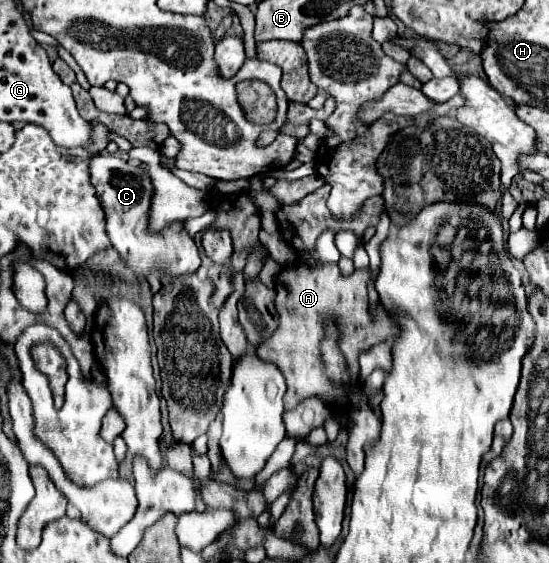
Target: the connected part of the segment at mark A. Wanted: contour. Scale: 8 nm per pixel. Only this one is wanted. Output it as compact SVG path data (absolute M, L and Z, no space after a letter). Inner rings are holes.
M303 263L287 265L277 275L275 307L279 311L279 327L269 339L257 345L257 355L275 363L283 373L287 381L285 409L293 409L305 397L319 397L345 409L345 401L341 395L337 395L341 387L329 383L329 379L325 379L325 371L321 371L321 335L325 315L333 315L337 319L337 327L341 327L341 343L337 347L341 347L341 353L349 363L349 375L353 375L353 379L359 377L359 355L397 333L393 317L389 311L385 311L385 307L381 307L381 303L377 303L375 311L369 309L369 279L371 269L359 269L349 277L343 277L337 265L309 269Z

